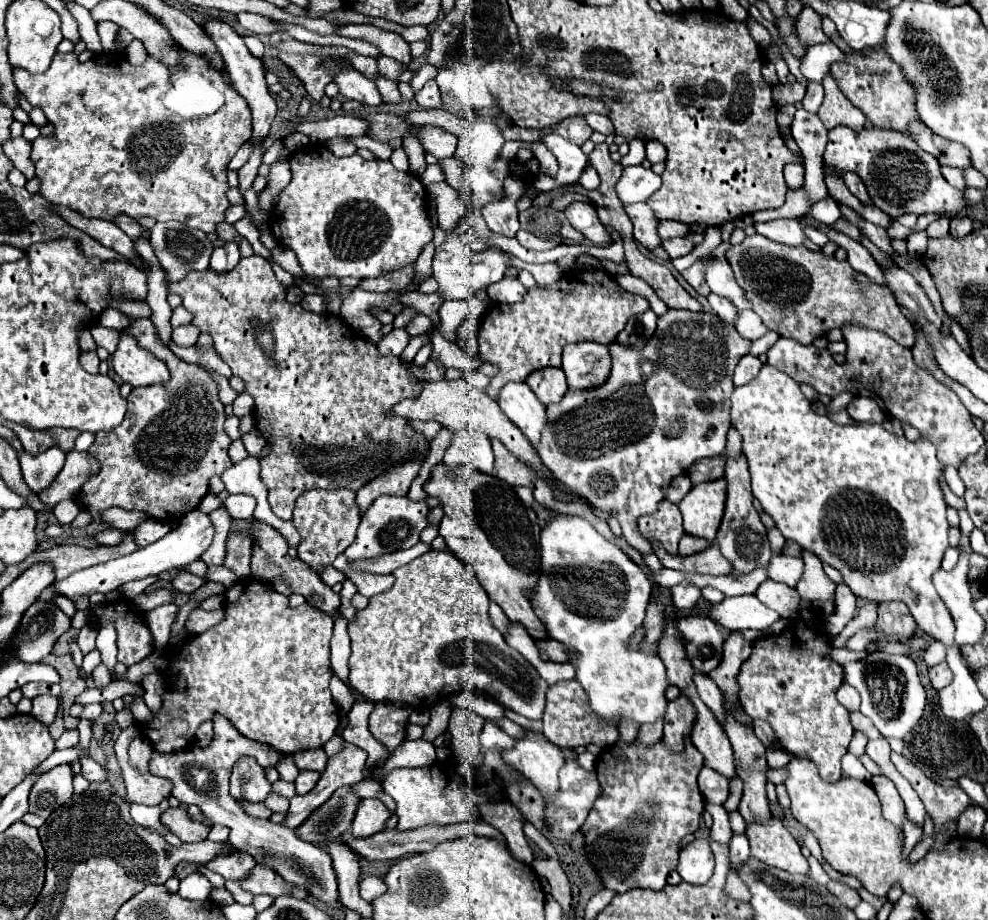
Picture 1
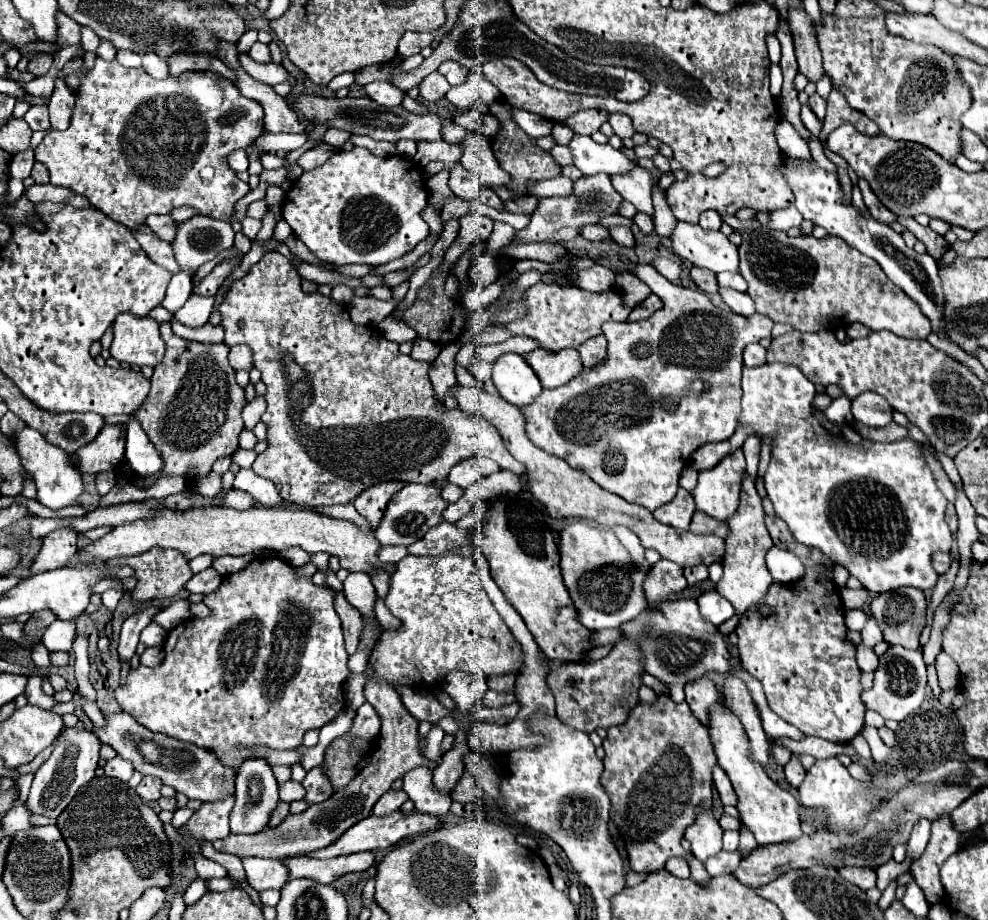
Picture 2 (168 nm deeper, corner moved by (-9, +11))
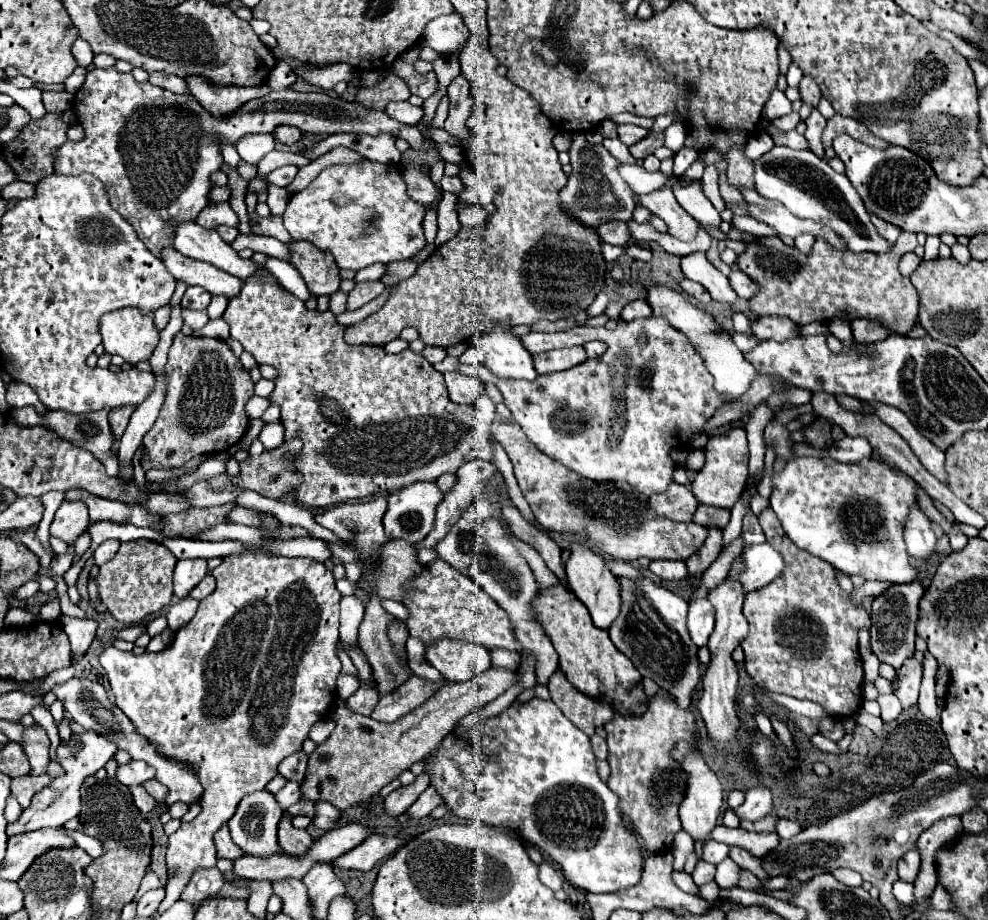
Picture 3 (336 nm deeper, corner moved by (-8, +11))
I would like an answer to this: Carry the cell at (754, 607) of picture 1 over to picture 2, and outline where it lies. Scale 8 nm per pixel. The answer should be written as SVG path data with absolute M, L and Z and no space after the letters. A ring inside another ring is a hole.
M714 590L702 594L696 602L698 602L698 606L700 606L702 618L704 618L706 622L710 622L712 626L720 626L722 622L726 622L728 618L734 616L732 604L730 604L726 598L722 598L720 594L716 594Z

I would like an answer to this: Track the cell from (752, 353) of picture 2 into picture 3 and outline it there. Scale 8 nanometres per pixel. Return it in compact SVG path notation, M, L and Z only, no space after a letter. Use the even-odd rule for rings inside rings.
M733 334L733 342L739 346L739 350L745 354L745 352L749 352L749 350L753 350L755 346L757 346L757 340L755 338L749 338L749 336L745 336L745 334Z

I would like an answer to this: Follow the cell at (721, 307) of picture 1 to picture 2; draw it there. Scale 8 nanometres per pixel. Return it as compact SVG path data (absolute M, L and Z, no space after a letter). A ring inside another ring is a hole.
M720 272L720 274L716 274L716 278L718 278L720 286L728 286L738 292L746 292L746 288L748 288L746 280L738 272Z

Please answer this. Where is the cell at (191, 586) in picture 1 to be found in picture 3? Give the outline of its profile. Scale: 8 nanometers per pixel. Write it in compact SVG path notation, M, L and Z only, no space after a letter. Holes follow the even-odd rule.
M207 574L193 590L191 590L191 598L195 598L195 600L203 600L205 596L209 596L211 592L215 590L215 578L211 576L211 574Z

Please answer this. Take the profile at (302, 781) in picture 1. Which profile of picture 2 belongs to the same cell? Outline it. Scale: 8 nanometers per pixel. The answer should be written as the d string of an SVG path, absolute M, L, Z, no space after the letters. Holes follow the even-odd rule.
M320 766L310 770L302 782L302 786L306 788L306 802L308 804L318 804L324 802L332 796L332 786L328 786L328 778L324 778L324 774L320 774Z

